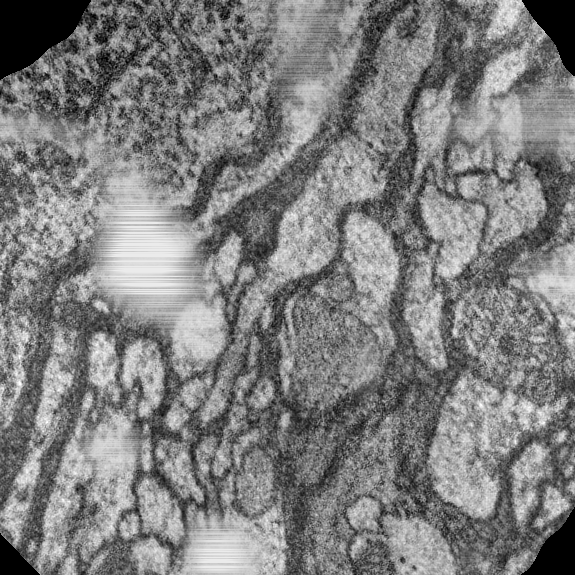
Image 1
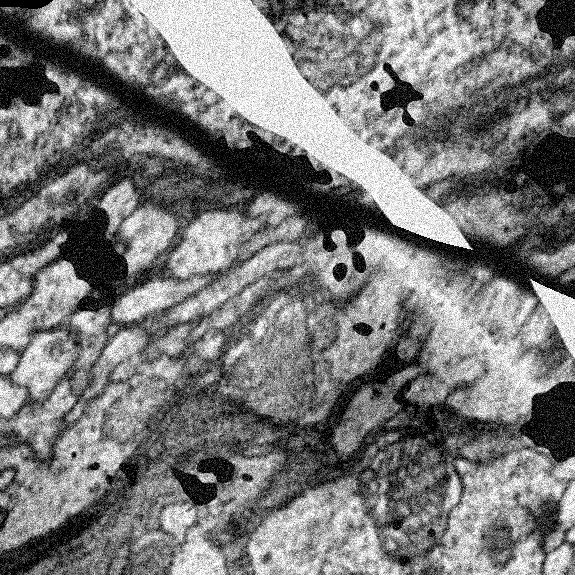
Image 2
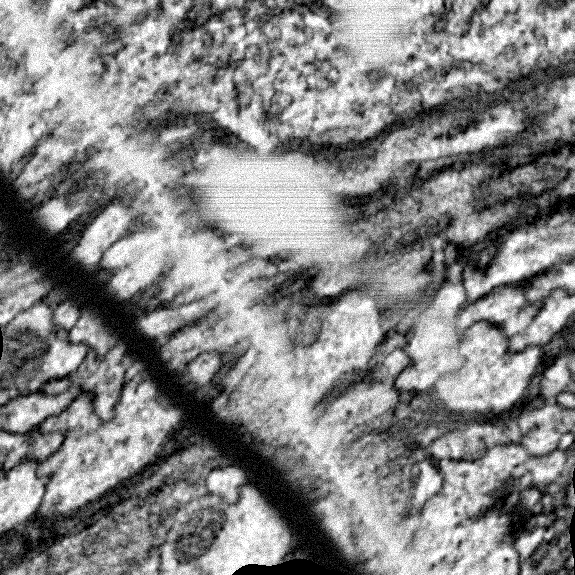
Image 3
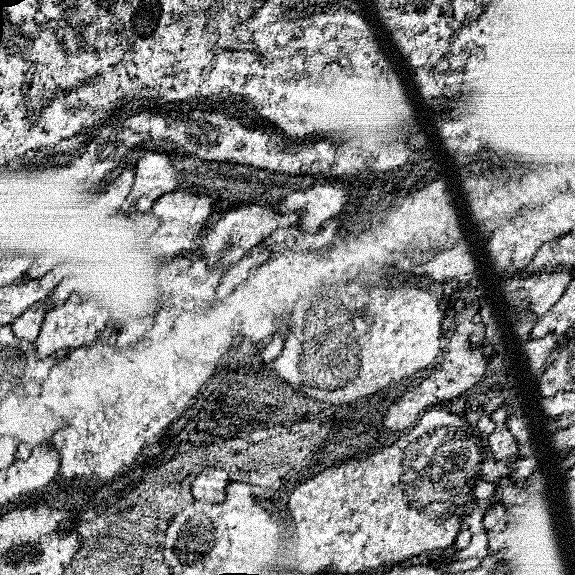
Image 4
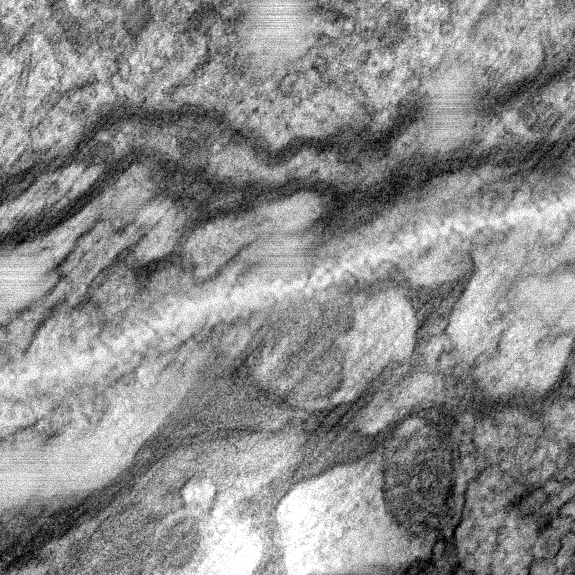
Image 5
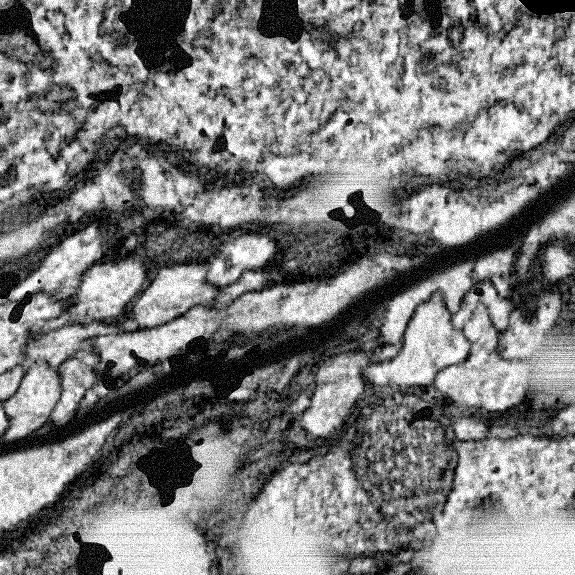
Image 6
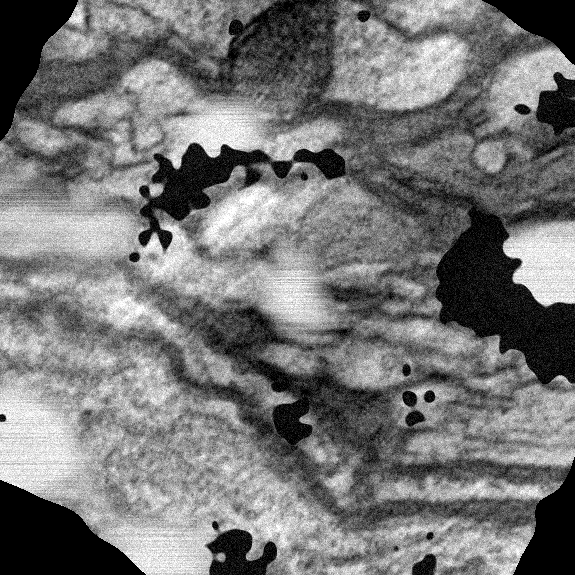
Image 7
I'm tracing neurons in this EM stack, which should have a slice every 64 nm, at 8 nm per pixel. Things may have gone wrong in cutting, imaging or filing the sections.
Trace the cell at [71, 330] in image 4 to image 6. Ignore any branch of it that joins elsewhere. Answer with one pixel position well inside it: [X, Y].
[30, 409]

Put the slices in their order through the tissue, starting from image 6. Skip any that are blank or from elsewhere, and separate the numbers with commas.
6, 7, 1, 2, 3, 5, 4

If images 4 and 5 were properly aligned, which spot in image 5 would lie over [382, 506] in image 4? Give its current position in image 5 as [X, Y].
[366, 513]

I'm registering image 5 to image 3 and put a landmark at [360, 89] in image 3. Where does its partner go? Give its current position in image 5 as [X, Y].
[369, 91]

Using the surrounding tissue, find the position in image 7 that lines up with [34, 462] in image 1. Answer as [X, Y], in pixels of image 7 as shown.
[520, 489]

